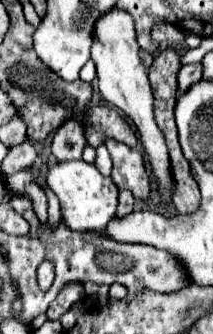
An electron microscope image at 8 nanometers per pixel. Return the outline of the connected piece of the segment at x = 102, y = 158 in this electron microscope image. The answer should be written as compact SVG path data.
M100 145L100 147L96 149L96 167L98 167L98 171L100 171L102 175L110 177L110 171L112 171L112 159L110 159L110 155L108 155L108 151L106 151L104 145Z

